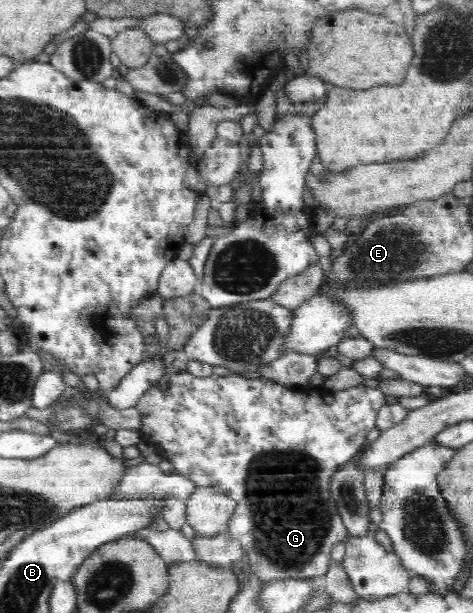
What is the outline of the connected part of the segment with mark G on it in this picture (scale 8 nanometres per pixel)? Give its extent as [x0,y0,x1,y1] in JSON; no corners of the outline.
[135,371,386,583]

